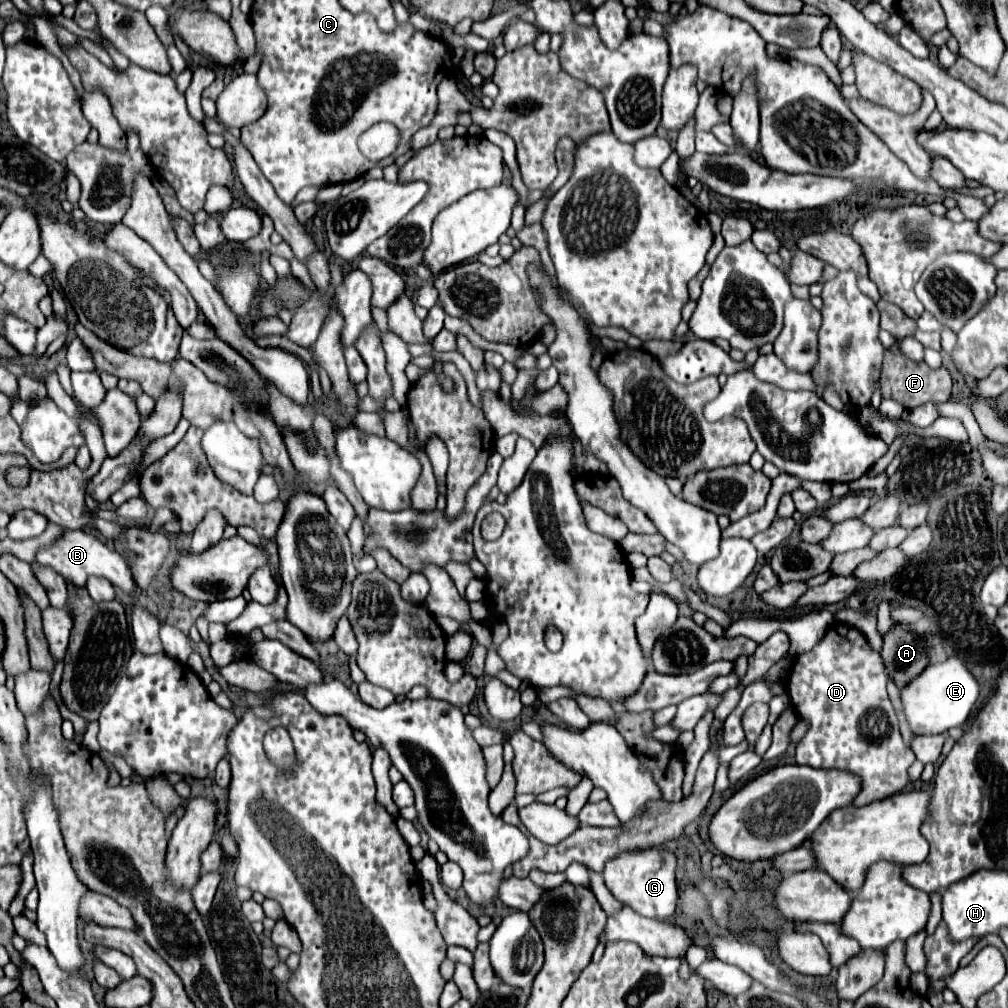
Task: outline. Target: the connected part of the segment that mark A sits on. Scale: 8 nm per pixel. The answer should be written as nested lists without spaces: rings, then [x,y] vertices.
[[[892,622],[892,628],[882,636],[880,658],[886,668],[888,678],[902,688],[910,684],[924,668],[932,664],[932,656],[936,650],[936,636],[926,630],[918,632],[906,628],[904,624]]]

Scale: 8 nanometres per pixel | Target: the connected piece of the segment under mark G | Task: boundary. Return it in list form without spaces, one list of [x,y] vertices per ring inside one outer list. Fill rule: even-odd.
[[[650,848],[644,852],[628,852],[610,860],[604,868],[604,882],[612,896],[622,904],[628,904],[636,914],[668,922],[676,910],[676,856],[672,850]]]

